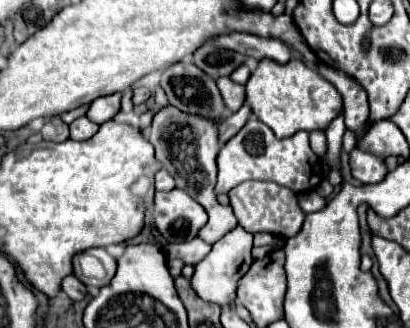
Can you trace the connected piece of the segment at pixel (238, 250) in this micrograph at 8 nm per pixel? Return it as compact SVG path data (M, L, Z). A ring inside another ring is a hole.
M241 226L227 232L219 242L213 244L213 250L199 264L195 264L195 274L191 278L193 290L207 302L215 302L221 308L229 306L235 300L235 288L237 288L239 278L249 270L249 266L253 262L251 248L253 248L251 232L243 230Z

